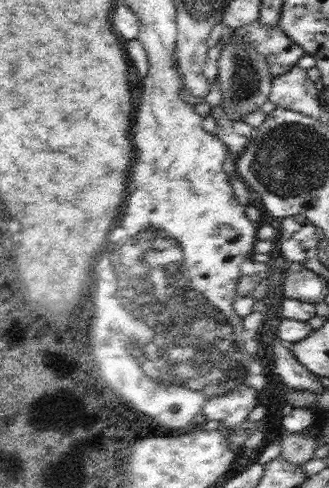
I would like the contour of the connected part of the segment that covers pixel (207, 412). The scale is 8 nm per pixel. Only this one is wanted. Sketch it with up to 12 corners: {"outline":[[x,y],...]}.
{"outline":[[240,385],[208,397],[200,413],[226,431],[256,405],[254,389]]}

